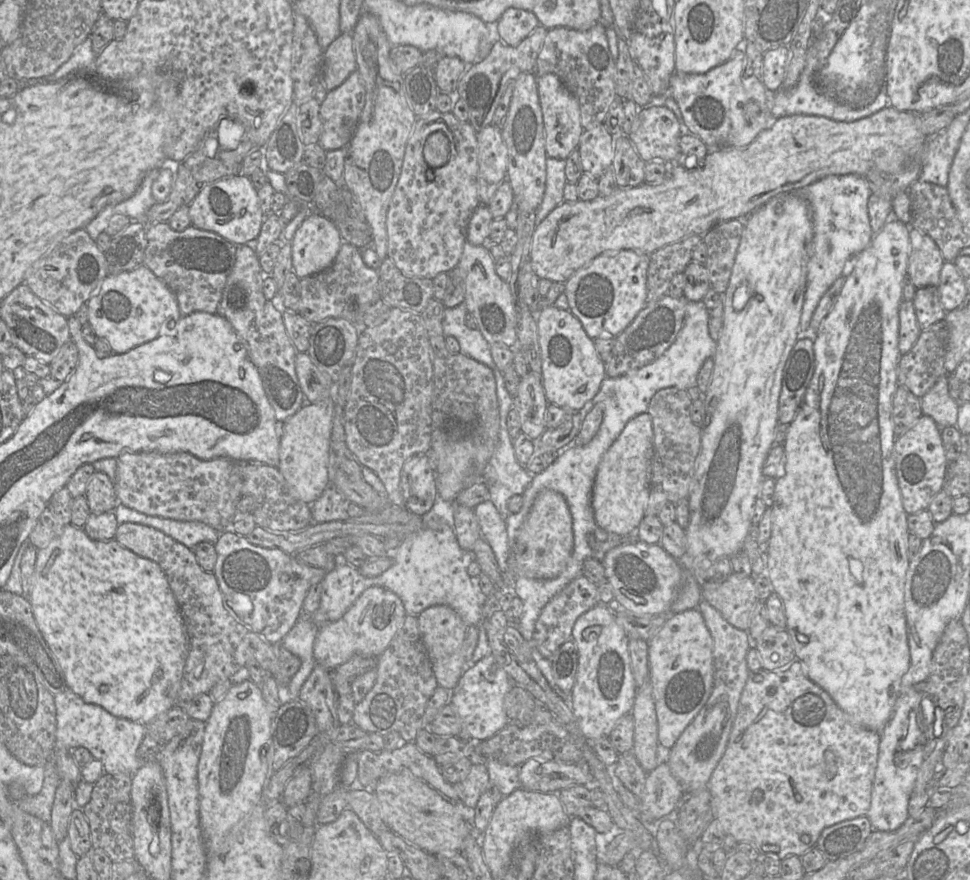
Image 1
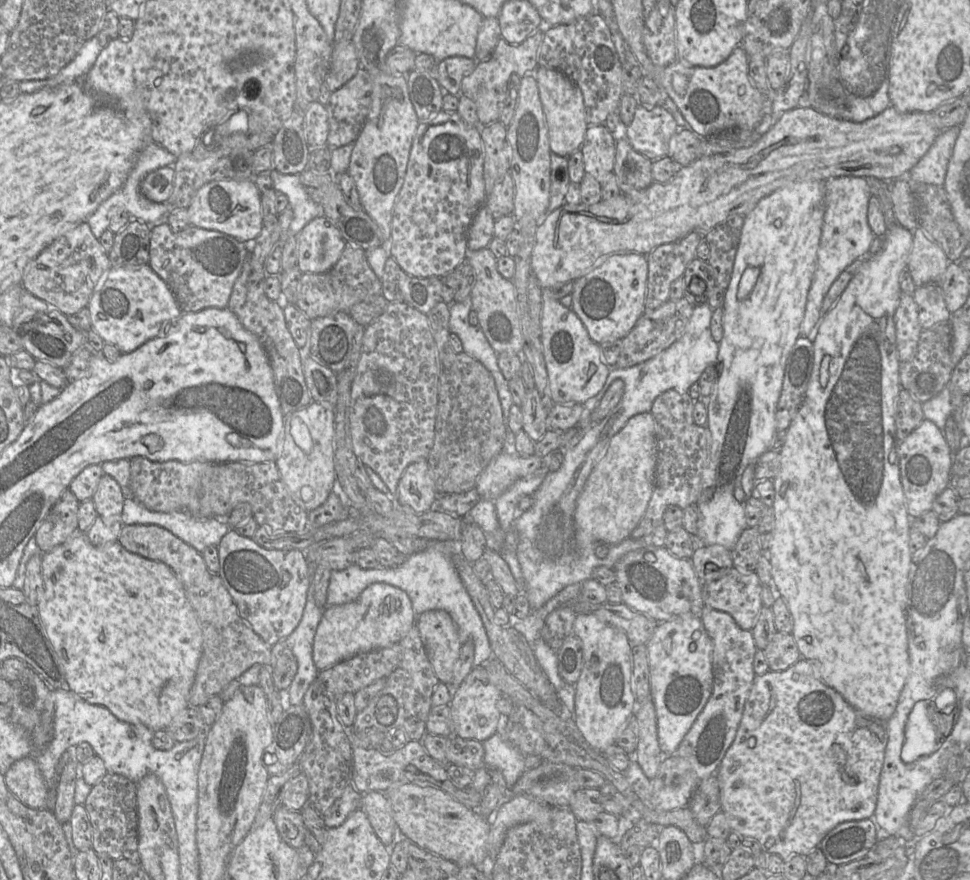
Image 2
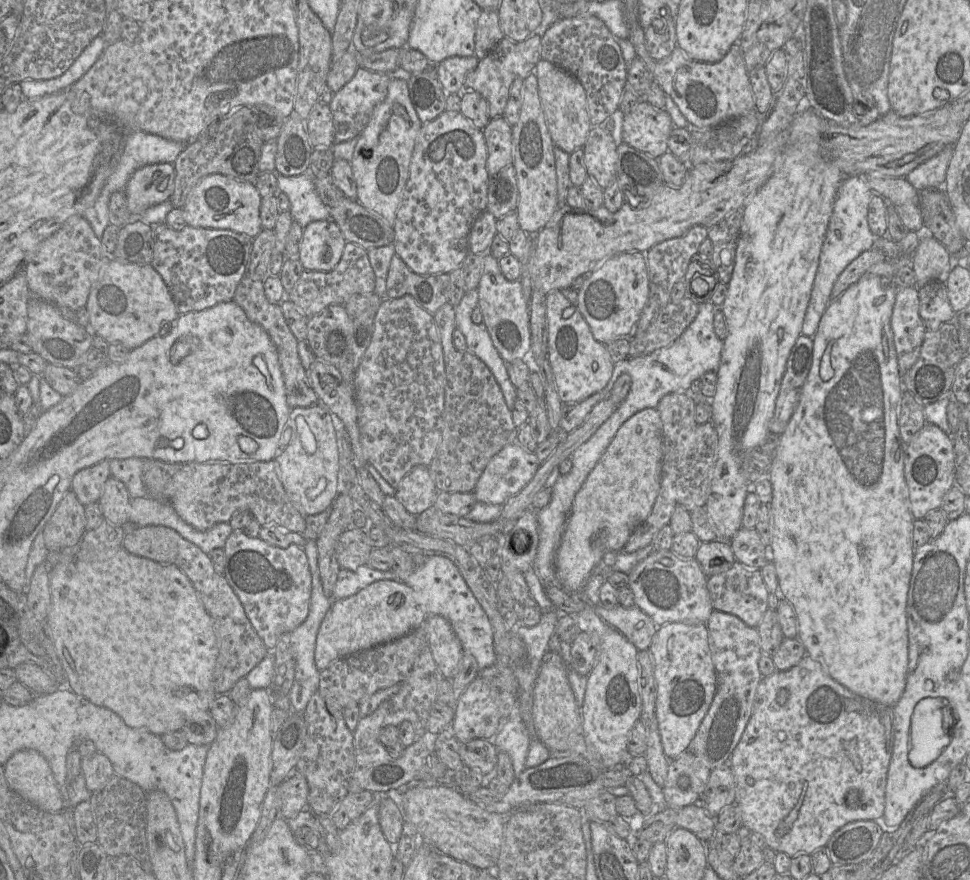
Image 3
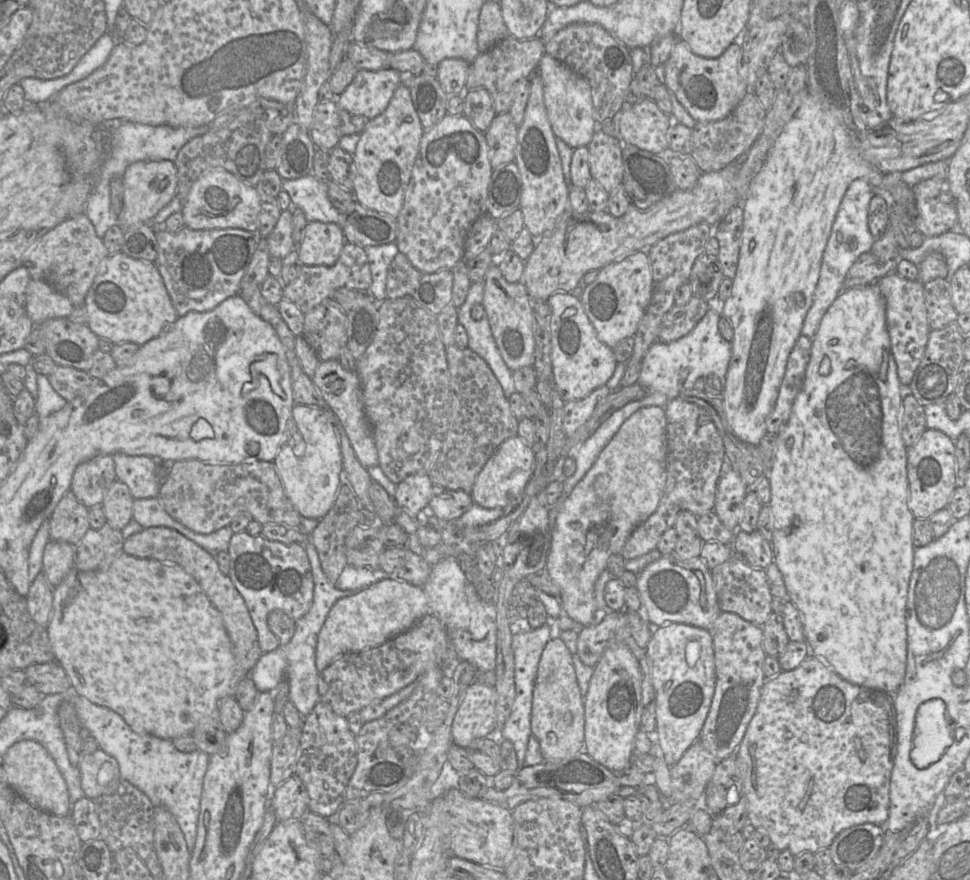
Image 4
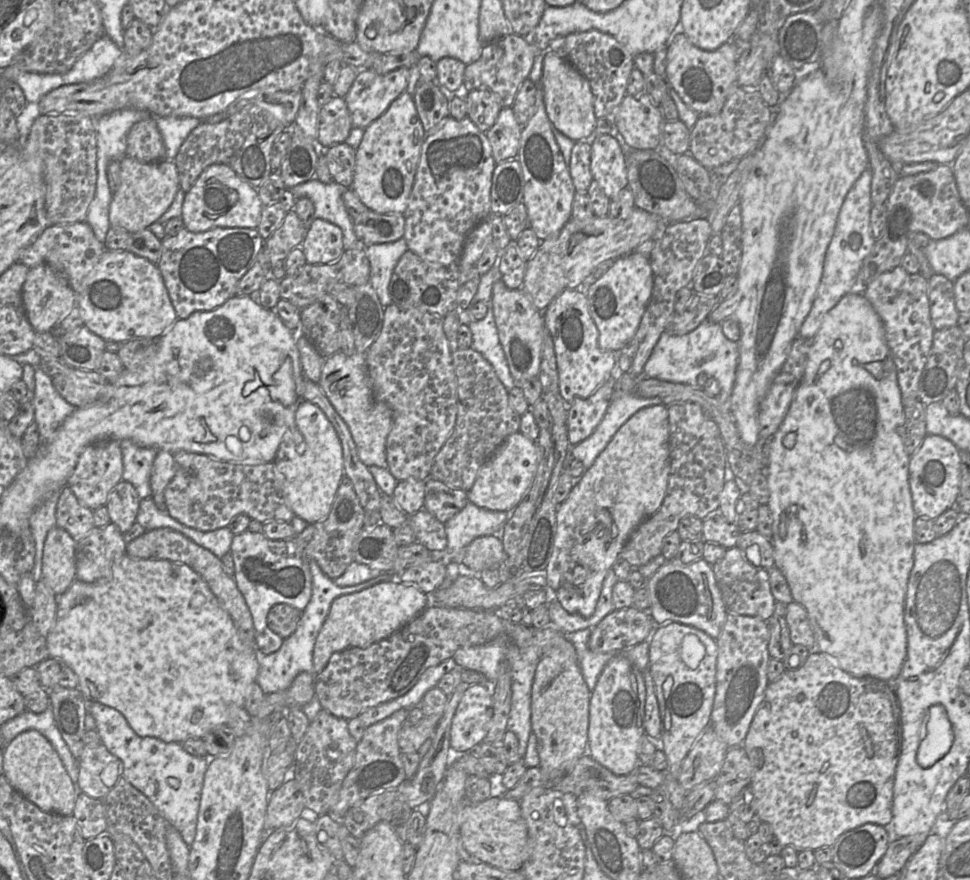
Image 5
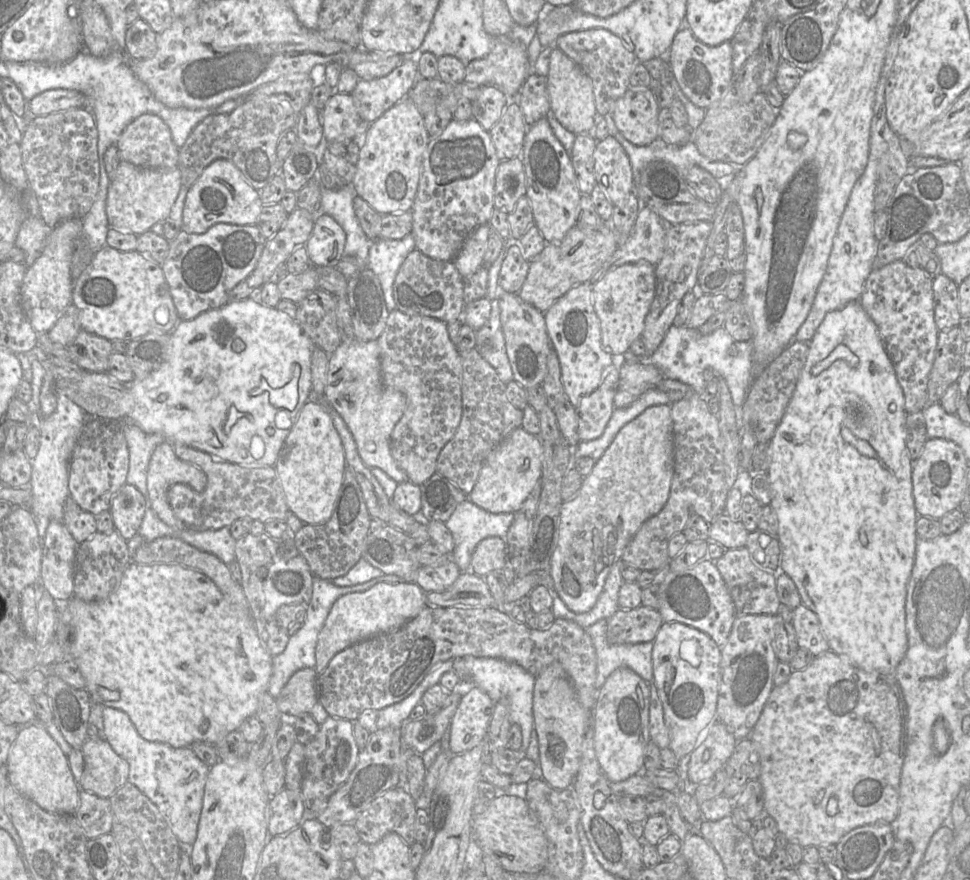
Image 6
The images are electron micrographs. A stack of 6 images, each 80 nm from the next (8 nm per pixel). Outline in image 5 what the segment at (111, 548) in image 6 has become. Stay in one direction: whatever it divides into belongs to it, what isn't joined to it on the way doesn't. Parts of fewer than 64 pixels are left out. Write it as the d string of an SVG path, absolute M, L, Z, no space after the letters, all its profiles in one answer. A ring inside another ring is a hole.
M114 524L94 527L77 543L76 580L94 583L110 578L115 562L126 554L126 545Z

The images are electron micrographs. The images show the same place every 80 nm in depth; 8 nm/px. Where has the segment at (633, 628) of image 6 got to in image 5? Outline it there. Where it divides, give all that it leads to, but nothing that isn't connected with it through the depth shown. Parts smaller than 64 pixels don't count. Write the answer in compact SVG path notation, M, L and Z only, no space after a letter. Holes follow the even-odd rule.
M634 607L615 609L593 627L589 639L589 649L597 653L620 652L643 641L648 642L657 626L648 611L638 610Z

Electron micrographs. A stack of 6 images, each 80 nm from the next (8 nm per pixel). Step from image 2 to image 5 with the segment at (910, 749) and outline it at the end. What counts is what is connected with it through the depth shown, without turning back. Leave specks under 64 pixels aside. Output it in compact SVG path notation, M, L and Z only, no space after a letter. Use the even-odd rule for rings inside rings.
M941 704L932 705L928 710L926 735L917 750L917 763L922 768L932 766L948 753L953 740L953 730L946 709Z

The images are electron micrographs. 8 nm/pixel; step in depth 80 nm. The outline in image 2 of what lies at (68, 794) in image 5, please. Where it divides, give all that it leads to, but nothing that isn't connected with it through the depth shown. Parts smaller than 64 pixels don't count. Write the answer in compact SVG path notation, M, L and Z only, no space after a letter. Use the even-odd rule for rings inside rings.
M33 757L15 761L4 779L9 791L26 806L34 809L49 807L49 788Z

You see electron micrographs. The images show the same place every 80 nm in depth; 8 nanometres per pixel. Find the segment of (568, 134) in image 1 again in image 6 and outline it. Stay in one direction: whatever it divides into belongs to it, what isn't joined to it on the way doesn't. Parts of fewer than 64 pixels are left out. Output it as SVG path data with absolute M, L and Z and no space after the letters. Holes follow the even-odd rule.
M559 48L550 53L547 89L550 112L561 125L575 135L590 133L595 126L596 107L592 81L589 76Z

